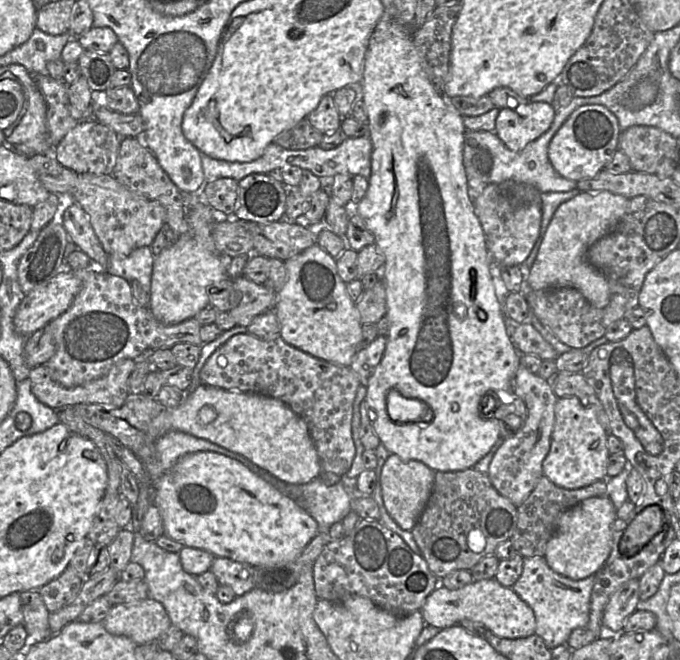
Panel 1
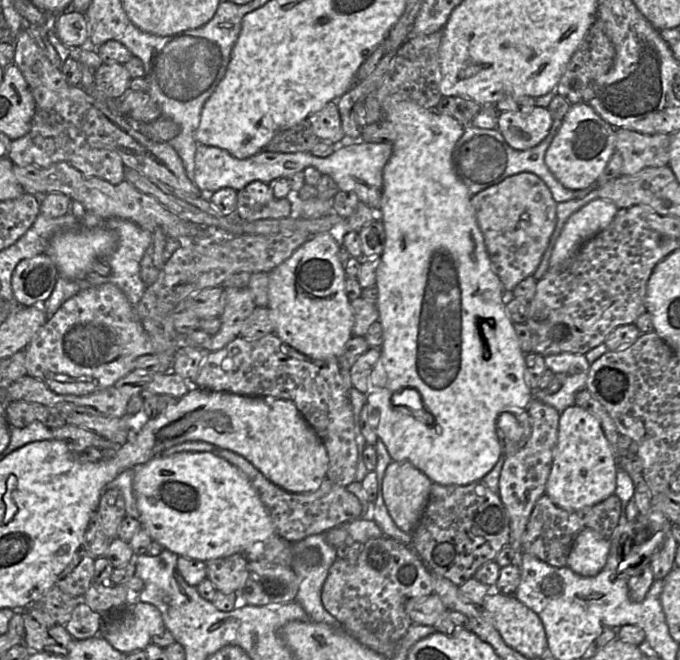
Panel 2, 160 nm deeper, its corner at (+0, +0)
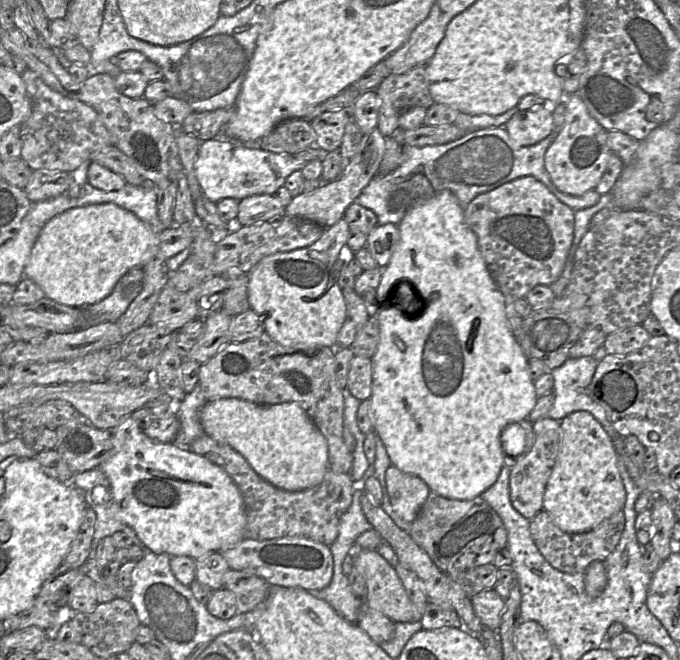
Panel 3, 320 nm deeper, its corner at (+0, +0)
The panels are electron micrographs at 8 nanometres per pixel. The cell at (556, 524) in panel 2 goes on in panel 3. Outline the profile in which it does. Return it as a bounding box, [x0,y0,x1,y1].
[530,509,625,573]

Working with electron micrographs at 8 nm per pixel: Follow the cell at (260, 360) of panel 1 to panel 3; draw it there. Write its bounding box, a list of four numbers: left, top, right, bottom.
[199,331,354,473]

